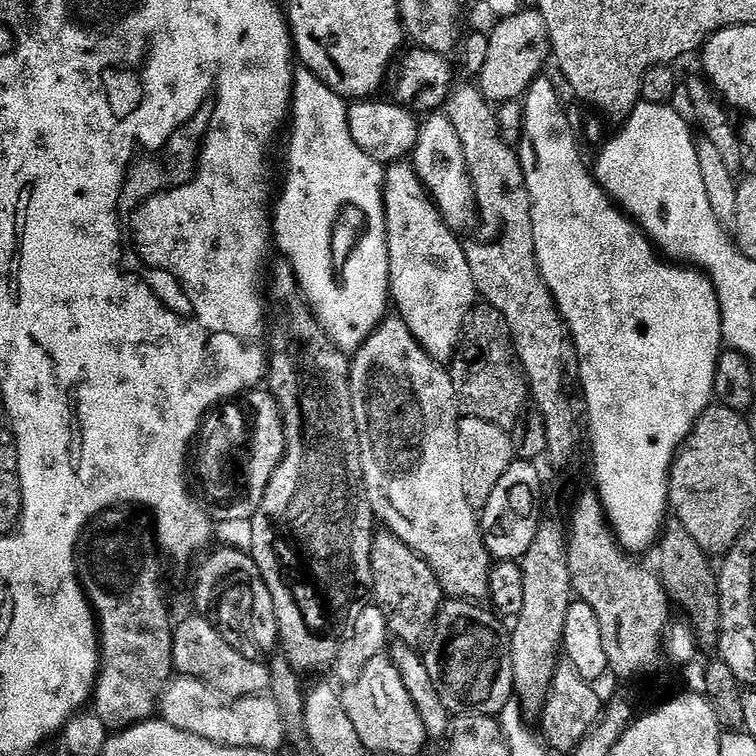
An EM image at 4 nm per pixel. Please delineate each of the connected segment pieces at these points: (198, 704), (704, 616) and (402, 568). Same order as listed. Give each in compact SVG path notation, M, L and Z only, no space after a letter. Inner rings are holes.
M183 676L173 679L161 696L158 710L168 724L203 740L231 748L260 748L279 751L286 740L286 722L280 704L268 694L215 700L213 687L201 678Z
M670 528L652 545L646 556L647 563L660 577L669 597L677 605L685 604L696 615L699 647L715 649L720 643L720 586L713 561L685 528Z
M389 530L377 531L372 537L372 590L375 603L387 613L391 635L413 646L429 635L446 600L444 587L431 566Z

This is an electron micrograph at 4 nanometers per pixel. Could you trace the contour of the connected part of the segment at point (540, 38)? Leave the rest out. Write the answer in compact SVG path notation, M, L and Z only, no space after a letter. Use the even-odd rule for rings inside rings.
M528 8L518 15L505 16L499 21L496 29L491 29L488 37L486 66L478 73L478 87L489 102L519 101L537 76L545 71L544 63L550 60L550 41L545 18L538 10Z

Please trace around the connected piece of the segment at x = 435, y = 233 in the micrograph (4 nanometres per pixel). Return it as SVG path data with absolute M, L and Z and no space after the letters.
M415 163L387 165L384 174L384 213L388 219L391 303L406 326L410 326L410 332L417 342L435 360L451 361L461 347L466 321L478 304L476 283L465 245L460 245L456 237L459 235L448 227L444 215L436 208L435 201L416 173Z

